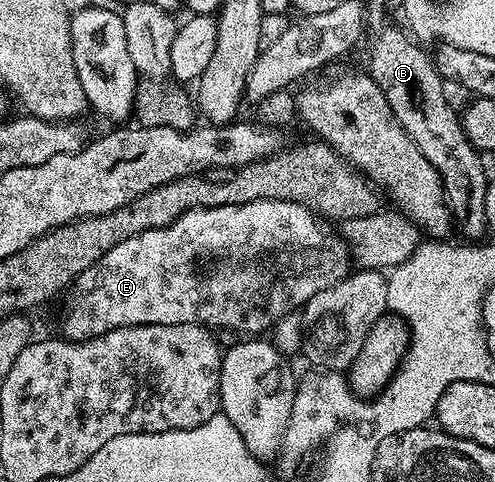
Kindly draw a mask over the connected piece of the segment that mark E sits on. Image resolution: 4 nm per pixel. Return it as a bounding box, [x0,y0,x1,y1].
[60,199,351,341]

